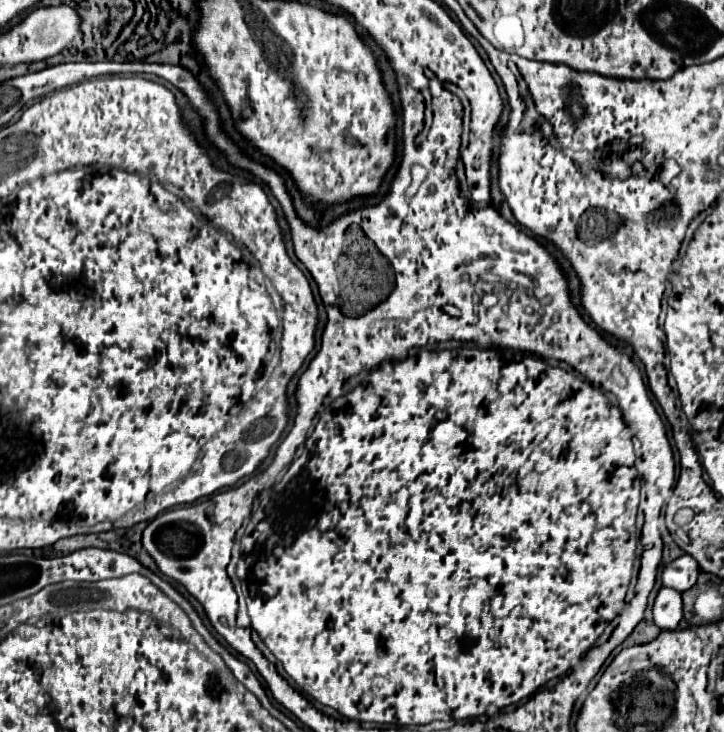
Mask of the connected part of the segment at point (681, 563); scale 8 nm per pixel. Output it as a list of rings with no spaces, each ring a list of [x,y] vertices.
[[[683,554],[663,570],[661,578],[663,586],[675,588],[677,592],[685,592],[695,586],[697,576],[699,576],[699,564],[689,554]]]

